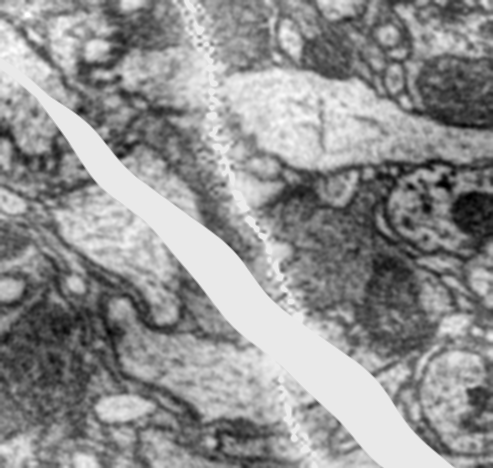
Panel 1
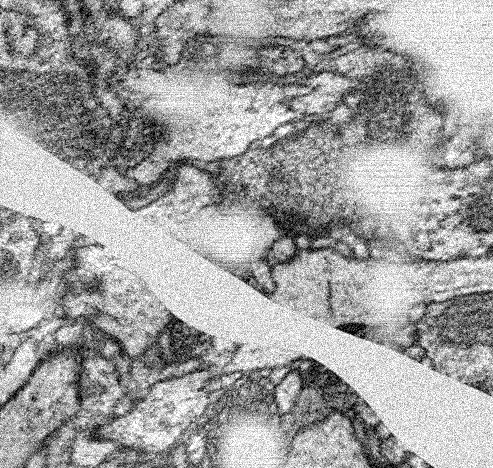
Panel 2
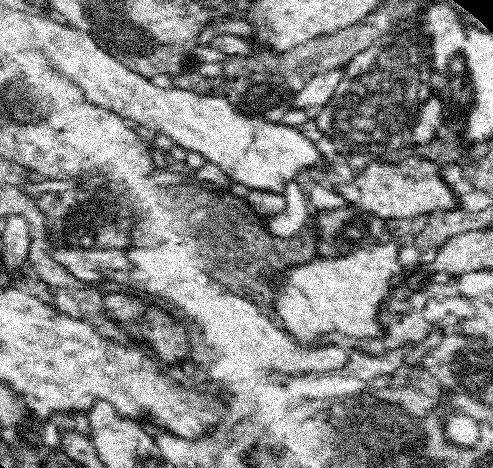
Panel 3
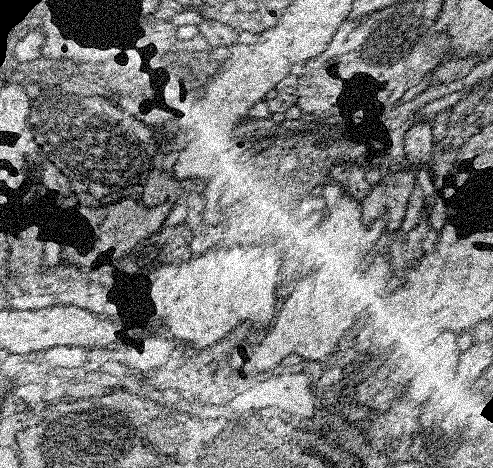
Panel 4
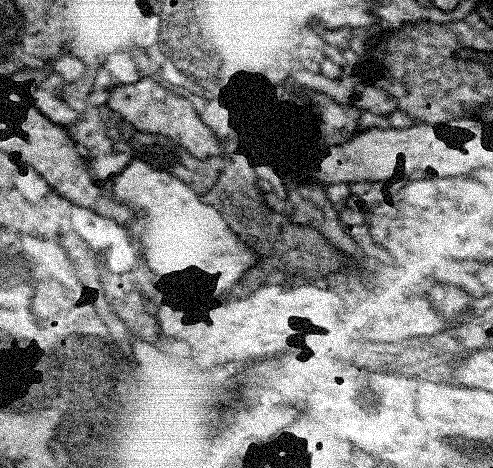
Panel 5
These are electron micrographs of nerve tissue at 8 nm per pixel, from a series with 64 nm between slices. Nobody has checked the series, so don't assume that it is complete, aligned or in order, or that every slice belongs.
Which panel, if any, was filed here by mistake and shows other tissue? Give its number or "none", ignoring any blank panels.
none

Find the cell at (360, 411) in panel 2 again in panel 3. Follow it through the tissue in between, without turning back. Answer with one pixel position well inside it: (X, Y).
(227, 44)

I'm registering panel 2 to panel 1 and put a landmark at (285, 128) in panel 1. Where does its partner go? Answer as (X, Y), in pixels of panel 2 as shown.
(294, 285)

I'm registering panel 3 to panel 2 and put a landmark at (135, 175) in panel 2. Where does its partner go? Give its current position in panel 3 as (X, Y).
(351, 366)

